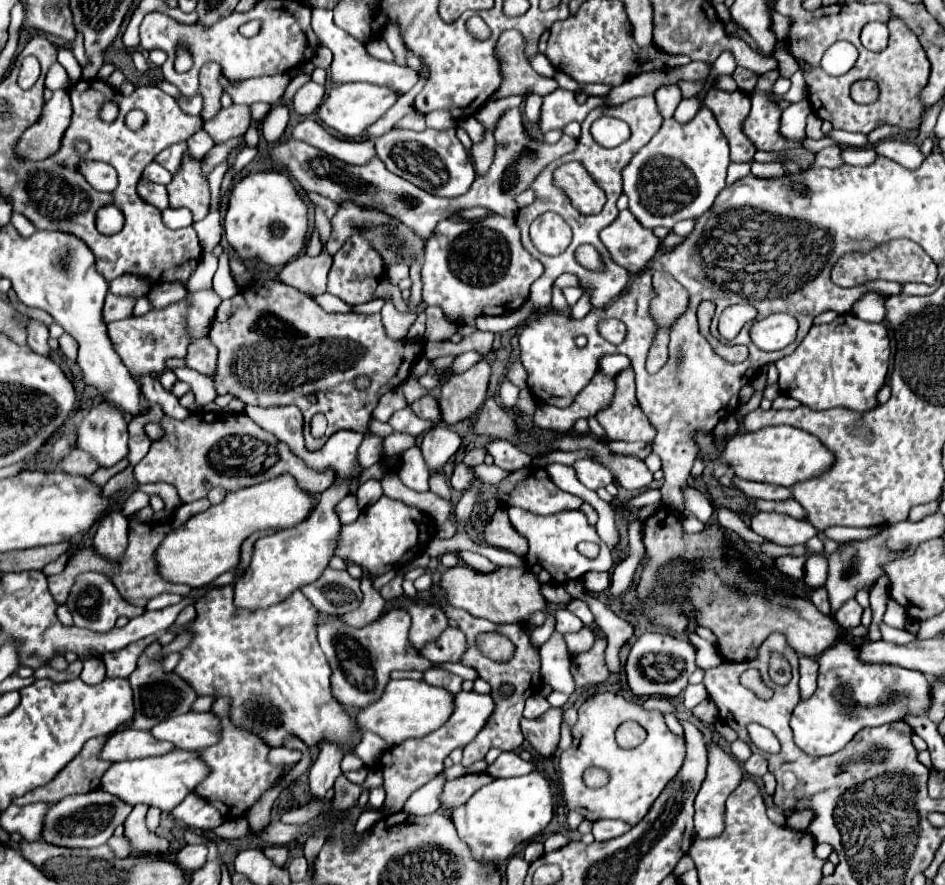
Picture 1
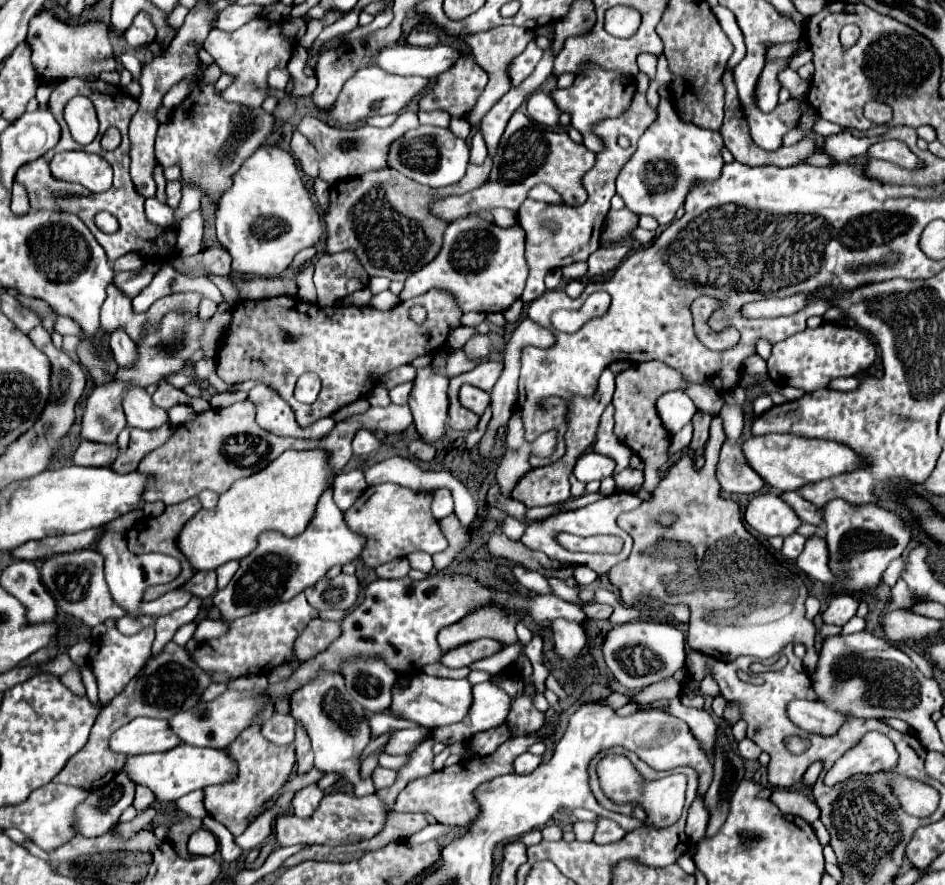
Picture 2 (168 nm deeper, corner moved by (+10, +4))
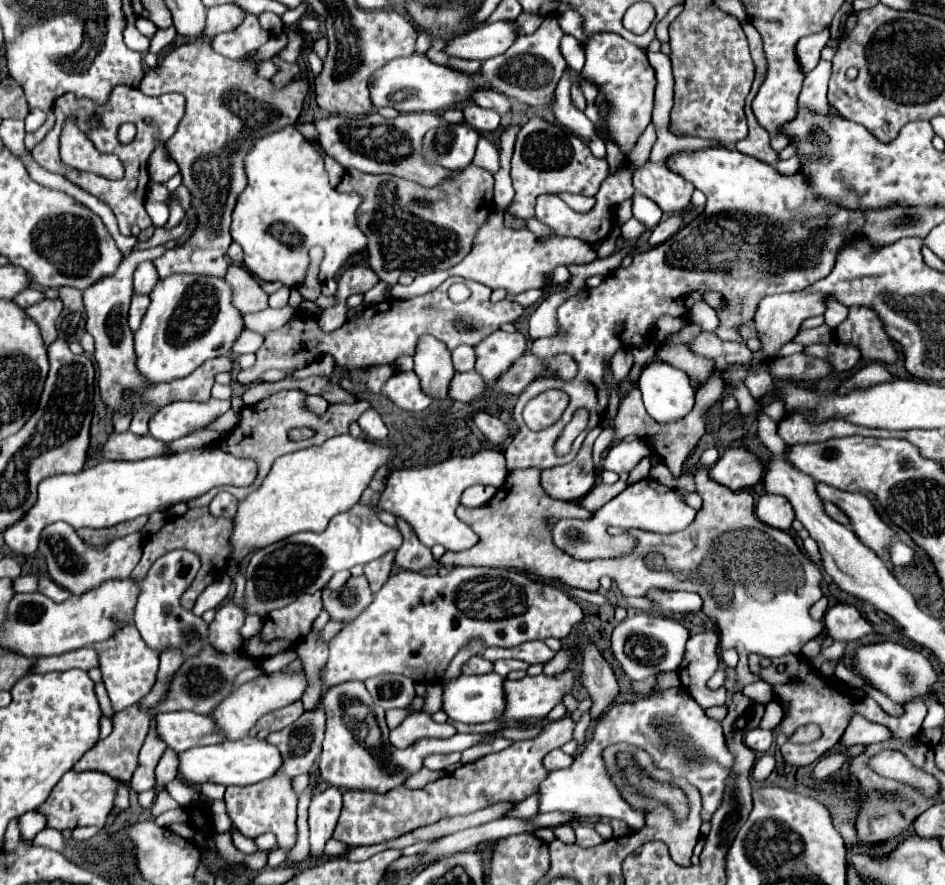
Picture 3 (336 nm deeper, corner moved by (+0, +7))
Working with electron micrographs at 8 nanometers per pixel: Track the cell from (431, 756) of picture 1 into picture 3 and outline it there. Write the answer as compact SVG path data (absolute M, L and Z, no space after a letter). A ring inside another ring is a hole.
M568 670L560 676L548 678L540 676L526 676L522 680L504 680L506 690L506 710L502 712L500 720L526 720L526 718L544 718L562 698L566 690L572 690L574 680L578 678L576 672Z

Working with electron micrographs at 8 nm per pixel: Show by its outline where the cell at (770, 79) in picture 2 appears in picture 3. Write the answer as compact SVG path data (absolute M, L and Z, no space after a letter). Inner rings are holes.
M830 28L798 40L796 54L798 54L798 64L802 66L802 74L808 74L810 70L816 68L816 64L820 60L820 50L826 46L828 38L830 38Z

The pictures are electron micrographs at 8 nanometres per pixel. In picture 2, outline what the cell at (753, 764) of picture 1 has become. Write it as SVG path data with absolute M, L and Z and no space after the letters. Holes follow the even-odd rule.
M742 739L740 743L738 743L738 753L740 753L740 757L744 757L744 759L758 759L758 755L762 753L760 749L758 749L758 745L752 741L752 739Z

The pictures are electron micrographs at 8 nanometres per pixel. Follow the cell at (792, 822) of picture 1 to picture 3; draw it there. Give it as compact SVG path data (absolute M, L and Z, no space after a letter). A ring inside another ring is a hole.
M854 714L852 722L848 724L846 732L842 734L838 746L842 750L848 750L850 746L856 746L856 744L874 744L874 742L882 742L886 738L890 738L888 728L874 724L874 722L868 722L860 714Z

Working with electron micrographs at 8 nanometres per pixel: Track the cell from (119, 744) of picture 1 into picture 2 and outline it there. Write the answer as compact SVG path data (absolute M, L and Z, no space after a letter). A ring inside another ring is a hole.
M138 717L116 731L110 739L110 749L128 755L154 751L170 751L180 745L180 737L172 731L168 719Z

